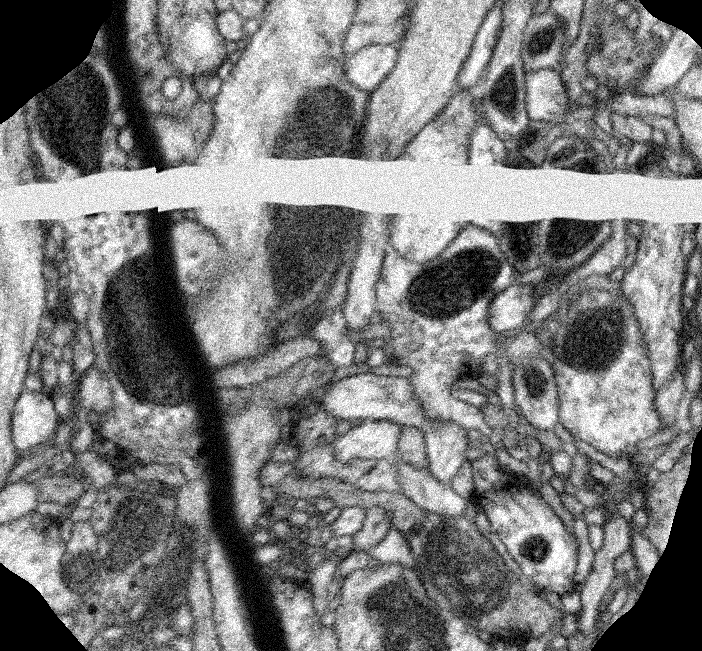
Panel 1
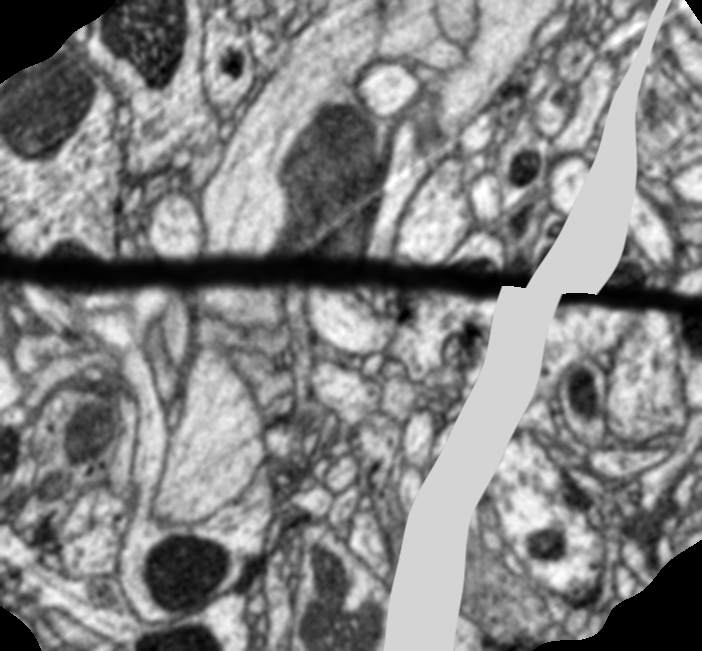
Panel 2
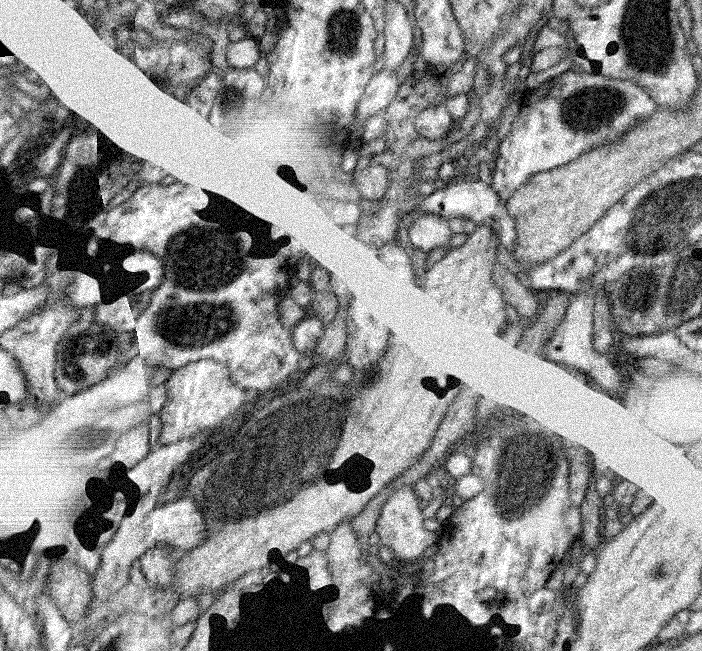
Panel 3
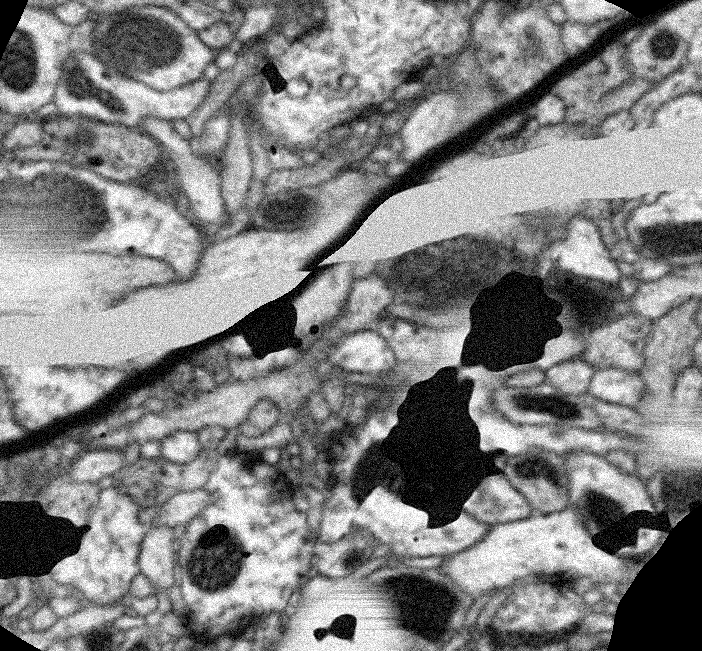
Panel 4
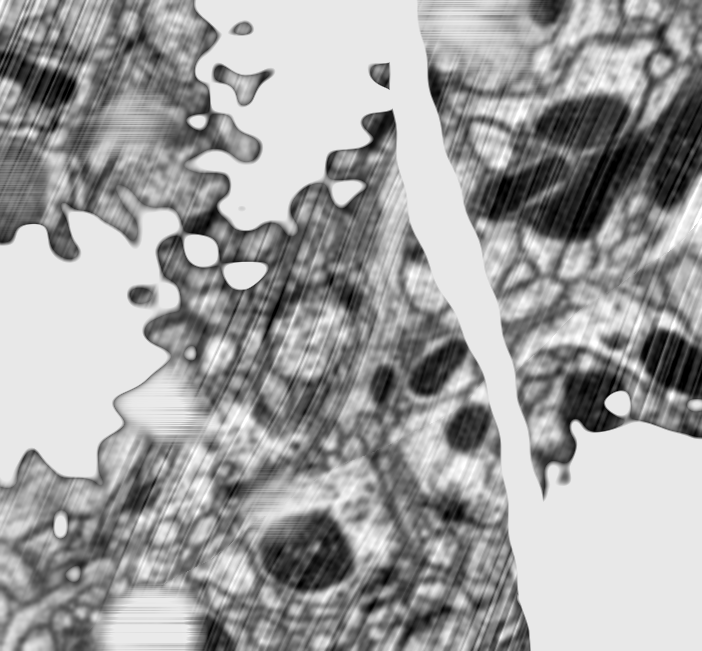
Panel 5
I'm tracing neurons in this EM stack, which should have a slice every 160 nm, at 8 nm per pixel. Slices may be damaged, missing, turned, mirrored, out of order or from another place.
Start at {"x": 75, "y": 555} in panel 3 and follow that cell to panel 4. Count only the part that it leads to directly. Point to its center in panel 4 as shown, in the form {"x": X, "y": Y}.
{"x": 690, "y": 383}

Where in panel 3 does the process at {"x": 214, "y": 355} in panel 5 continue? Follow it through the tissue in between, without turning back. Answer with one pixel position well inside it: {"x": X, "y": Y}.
{"x": 428, "y": 231}

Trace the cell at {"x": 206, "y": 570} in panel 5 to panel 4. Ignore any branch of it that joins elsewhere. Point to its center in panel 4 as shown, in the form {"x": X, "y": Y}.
{"x": 179, "y": 510}

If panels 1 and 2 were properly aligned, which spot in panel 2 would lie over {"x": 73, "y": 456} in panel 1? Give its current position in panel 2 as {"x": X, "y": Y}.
{"x": 19, "y": 358}

